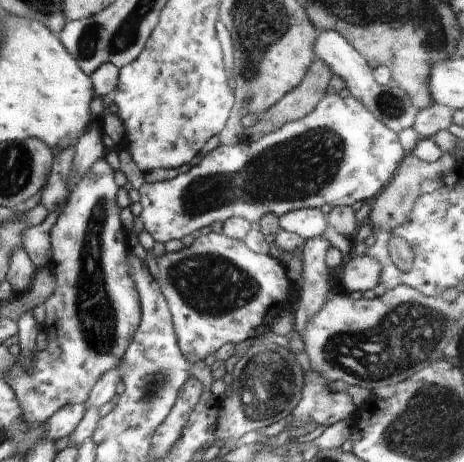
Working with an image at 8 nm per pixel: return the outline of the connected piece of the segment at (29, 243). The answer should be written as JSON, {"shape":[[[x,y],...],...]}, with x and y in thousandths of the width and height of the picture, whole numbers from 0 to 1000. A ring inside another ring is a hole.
{"shape":[[[123,444],[119,452],[103,457],[99,474],[86,487],[69,487],[47,504],[47,535],[56,541],[60,556],[78,580],[108,576],[110,496],[134,455],[136,444]]]}

